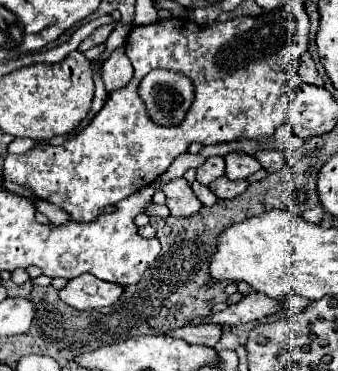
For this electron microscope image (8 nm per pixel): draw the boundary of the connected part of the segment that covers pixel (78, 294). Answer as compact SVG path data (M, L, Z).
M82 274L72 280L58 292L60 300L76 310L90 310L90 308L104 308L114 304L122 296L124 288L96 278L94 274Z

